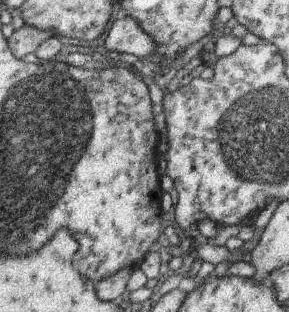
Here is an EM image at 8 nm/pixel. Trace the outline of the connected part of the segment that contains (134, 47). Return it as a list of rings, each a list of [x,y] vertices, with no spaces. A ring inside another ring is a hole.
[[[119,17],[111,27],[106,39],[107,49],[118,53],[150,55],[156,47],[154,39],[132,17]]]

